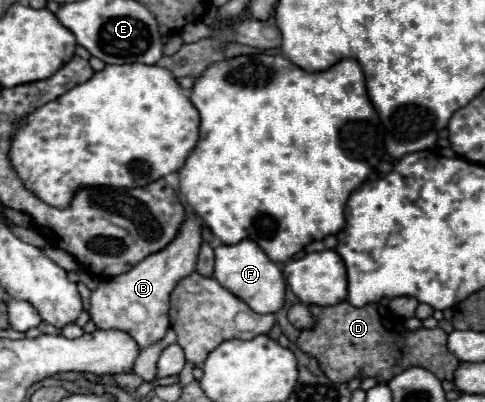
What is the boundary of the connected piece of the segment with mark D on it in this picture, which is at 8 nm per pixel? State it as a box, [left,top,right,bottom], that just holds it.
[298,301,460,383]

